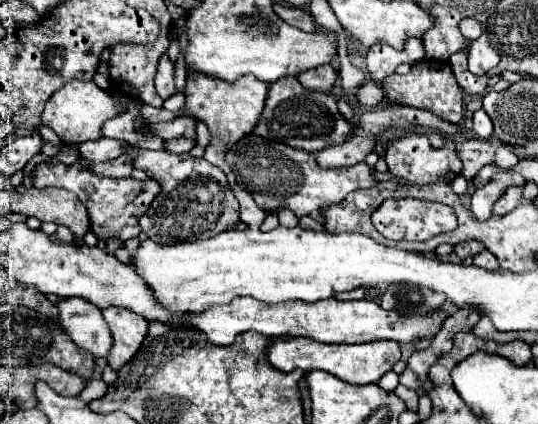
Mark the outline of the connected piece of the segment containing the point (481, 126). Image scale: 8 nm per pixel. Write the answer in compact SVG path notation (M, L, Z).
M477 110L477 112L473 114L473 134L475 134L477 138L483 138L483 140L491 138L491 134L493 134L491 118L489 118L483 110Z

